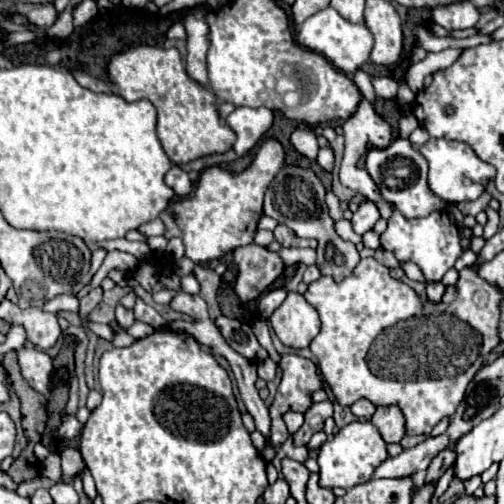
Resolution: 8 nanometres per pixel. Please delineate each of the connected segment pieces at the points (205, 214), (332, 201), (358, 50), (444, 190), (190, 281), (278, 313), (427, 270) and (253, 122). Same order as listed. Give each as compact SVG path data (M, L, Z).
M266 140L260 144L254 162L238 176L218 166L204 170L196 190L190 196L168 206L168 210L178 214L176 224L180 226L184 236L186 258L190 258L196 264L206 260L218 260L228 250L250 244L256 224L262 216L264 190L268 188L270 180L280 172L282 166L284 166L284 152L280 142Z
M332 192L326 194L326 206L328 206L328 212L330 212L330 218L332 218L332 220L340 220L340 218L342 218L340 202L338 202L338 198L336 198Z
M332 6L316 12L314 16L310 16L302 26L300 32L296 34L296 42L312 52L324 54L338 70L346 72L346 74L354 74L370 56L372 50L372 32L364 26L364 24L352 24L346 18L342 18Z
M430 138L424 146L418 148L424 158L430 164L428 172L428 186L430 190L440 196L444 202L464 202L464 200L476 200L484 190L486 184L494 178L496 168L492 164L482 162L474 150L466 142L456 142L456 140L438 140Z
M192 274L180 276L180 286L182 286L182 290L186 294L198 294L198 290L200 290L200 284L198 284L198 280Z
M288 292L286 300L270 316L270 324L278 338L292 348L306 348L320 332L320 316L316 308L298 292Z
M398 210L388 218L388 228L380 236L382 248L394 252L398 260L416 262L426 278L426 282L438 282L442 276L454 266L454 262L462 254L460 244L460 228L450 220L448 212L432 212L424 218L406 218Z
M236 108L228 118L226 124L236 132L236 142L234 142L234 152L238 156L246 156L258 142L260 138L272 128L274 116L272 110L268 108Z

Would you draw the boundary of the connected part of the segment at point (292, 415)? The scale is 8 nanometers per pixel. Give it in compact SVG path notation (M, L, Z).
M288 412L288 414L284 414L284 422L288 426L288 432L294 434L304 424L304 416L302 414L296 414L296 412Z

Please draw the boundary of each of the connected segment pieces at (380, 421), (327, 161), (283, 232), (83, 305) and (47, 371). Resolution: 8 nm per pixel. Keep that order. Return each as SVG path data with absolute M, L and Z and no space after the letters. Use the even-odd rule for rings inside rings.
M378 406L370 422L380 430L386 442L400 442L406 434L404 414L396 406Z
M320 148L316 162L320 164L322 170L332 172L332 166L334 166L334 154L332 154L332 150L330 150L330 148Z
M278 224L276 230L274 230L274 236L276 236L276 242L280 242L282 246L298 246L298 236L284 224Z
M94 288L92 292L88 292L82 300L80 300L80 318L86 318L102 300L102 288Z
M20 348L18 362L22 368L22 376L28 384L44 396L50 396L50 374L52 374L52 358L38 348Z

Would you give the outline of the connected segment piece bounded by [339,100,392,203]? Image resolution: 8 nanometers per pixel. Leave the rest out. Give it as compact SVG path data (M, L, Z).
M360 100L356 114L352 114L352 118L348 118L348 120L345 121L342 125L342 129L345 143L344 155L339 171L340 182L342 185L376 203L381 199L378 187L370 177L369 179L367 177L367 183L362 181L363 178L361 175L359 176L359 174L354 177L354 170L358 158L364 156L364 154L368 152L368 148L372 148L372 146L376 146L376 148L384 148L384 146L388 146L388 144L392 142L392 130L390 130L390 124L388 124L388 122L386 122L386 120L374 110L374 106L372 106L368 100Z

